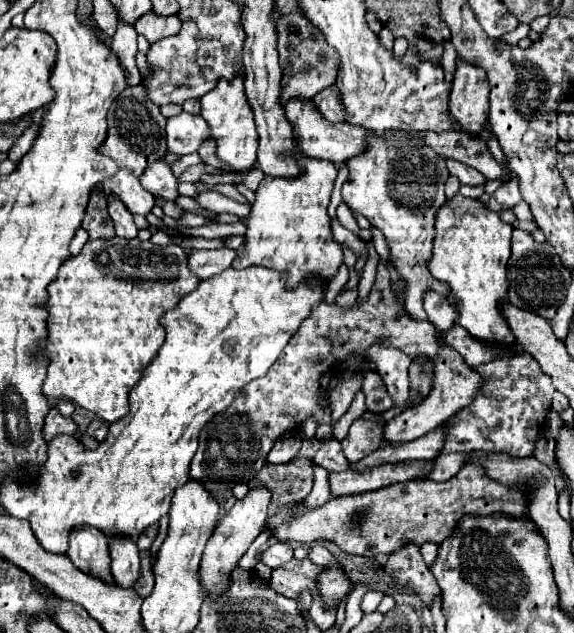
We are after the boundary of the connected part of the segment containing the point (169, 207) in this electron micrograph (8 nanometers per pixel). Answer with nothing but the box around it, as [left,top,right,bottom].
[155,197,183,219]

